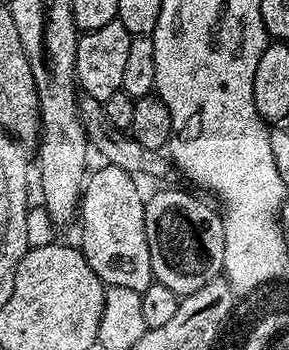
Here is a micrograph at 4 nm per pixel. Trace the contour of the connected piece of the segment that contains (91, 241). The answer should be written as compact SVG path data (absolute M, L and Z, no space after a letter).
M107 167L86 178L79 200L79 249L102 283L142 292L155 280L145 232L145 199L137 183L134 176L115 167Z

